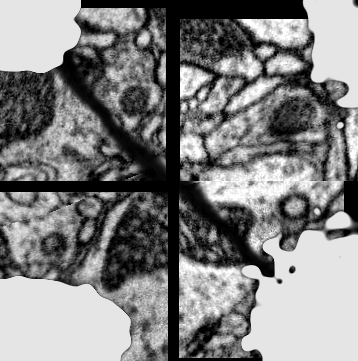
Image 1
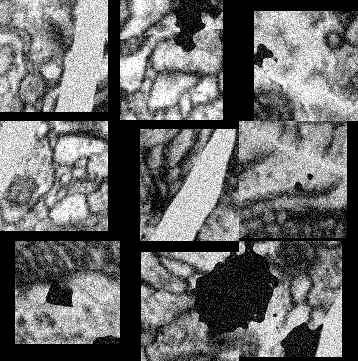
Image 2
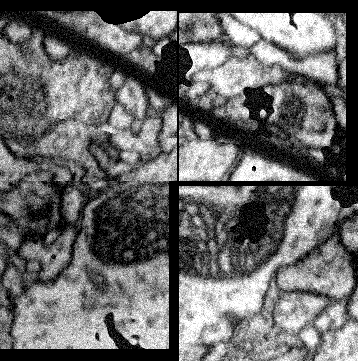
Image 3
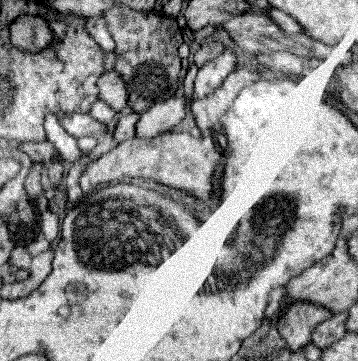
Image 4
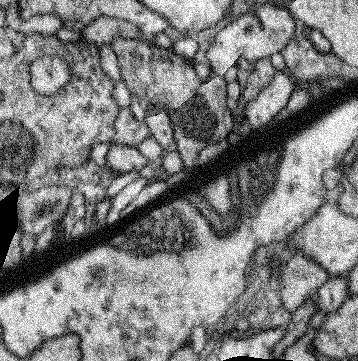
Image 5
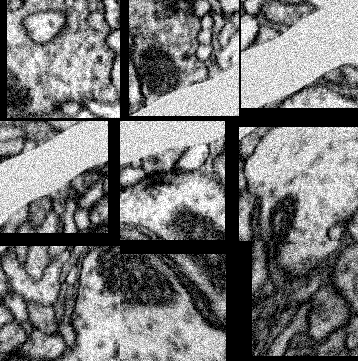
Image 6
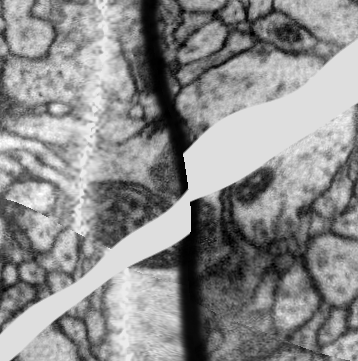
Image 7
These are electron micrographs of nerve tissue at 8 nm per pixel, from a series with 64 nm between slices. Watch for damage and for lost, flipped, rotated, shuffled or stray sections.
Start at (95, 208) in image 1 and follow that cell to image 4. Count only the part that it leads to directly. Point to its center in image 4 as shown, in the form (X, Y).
(49, 223)

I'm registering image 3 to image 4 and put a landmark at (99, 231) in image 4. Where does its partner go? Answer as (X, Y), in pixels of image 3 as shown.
(124, 220)

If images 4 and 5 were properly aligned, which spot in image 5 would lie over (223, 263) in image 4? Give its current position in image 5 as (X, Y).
(214, 226)

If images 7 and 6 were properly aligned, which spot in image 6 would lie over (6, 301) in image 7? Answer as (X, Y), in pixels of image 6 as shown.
(0, 341)

